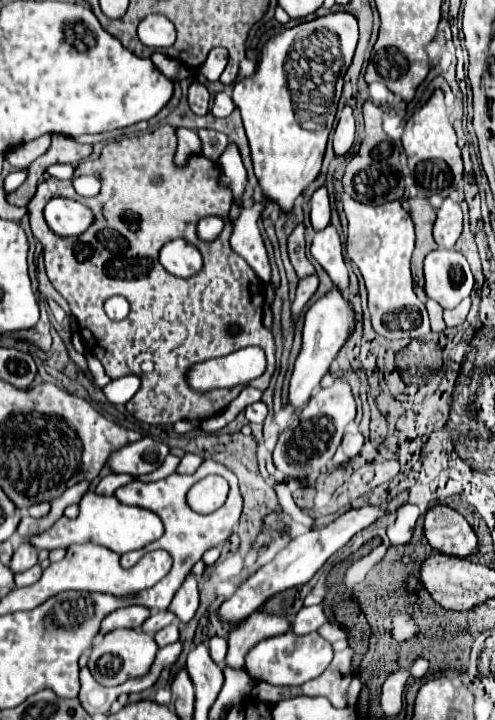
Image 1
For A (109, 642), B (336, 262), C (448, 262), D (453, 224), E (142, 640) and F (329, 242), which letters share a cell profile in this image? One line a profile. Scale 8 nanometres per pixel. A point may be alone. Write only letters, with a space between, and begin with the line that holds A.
A E
B F
C
D

